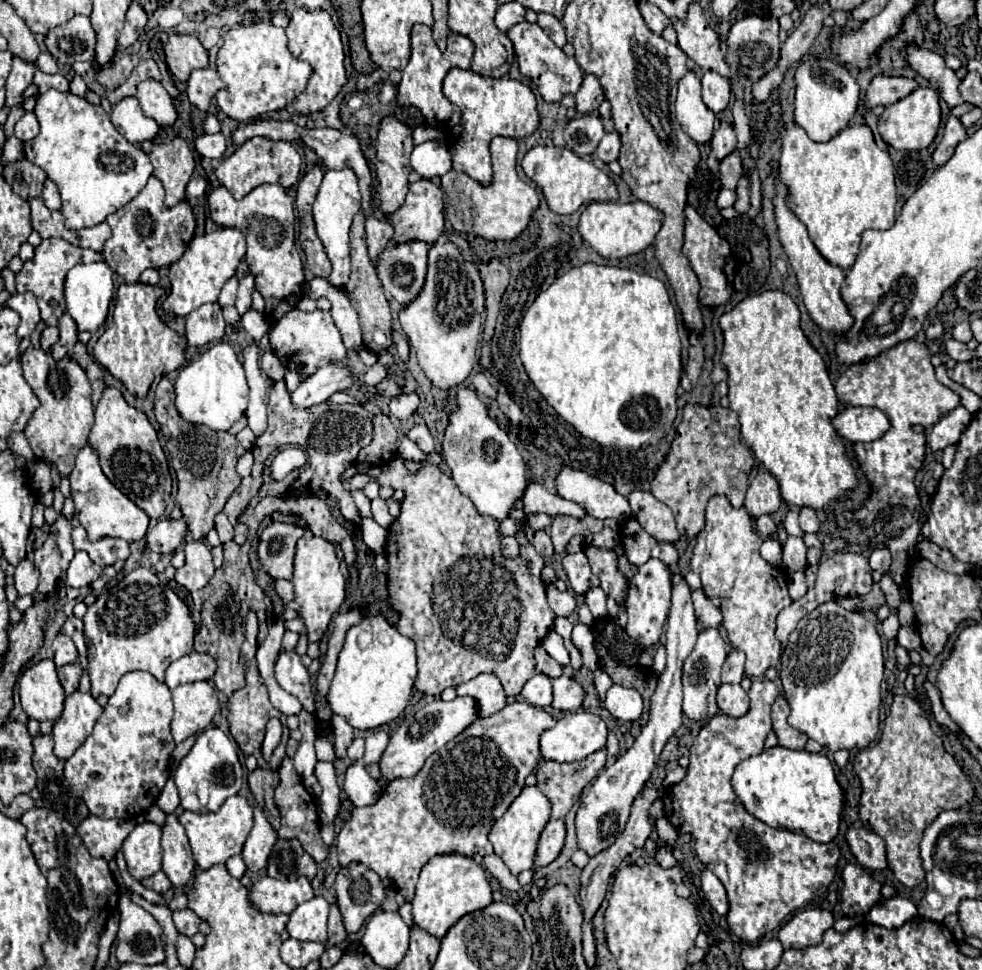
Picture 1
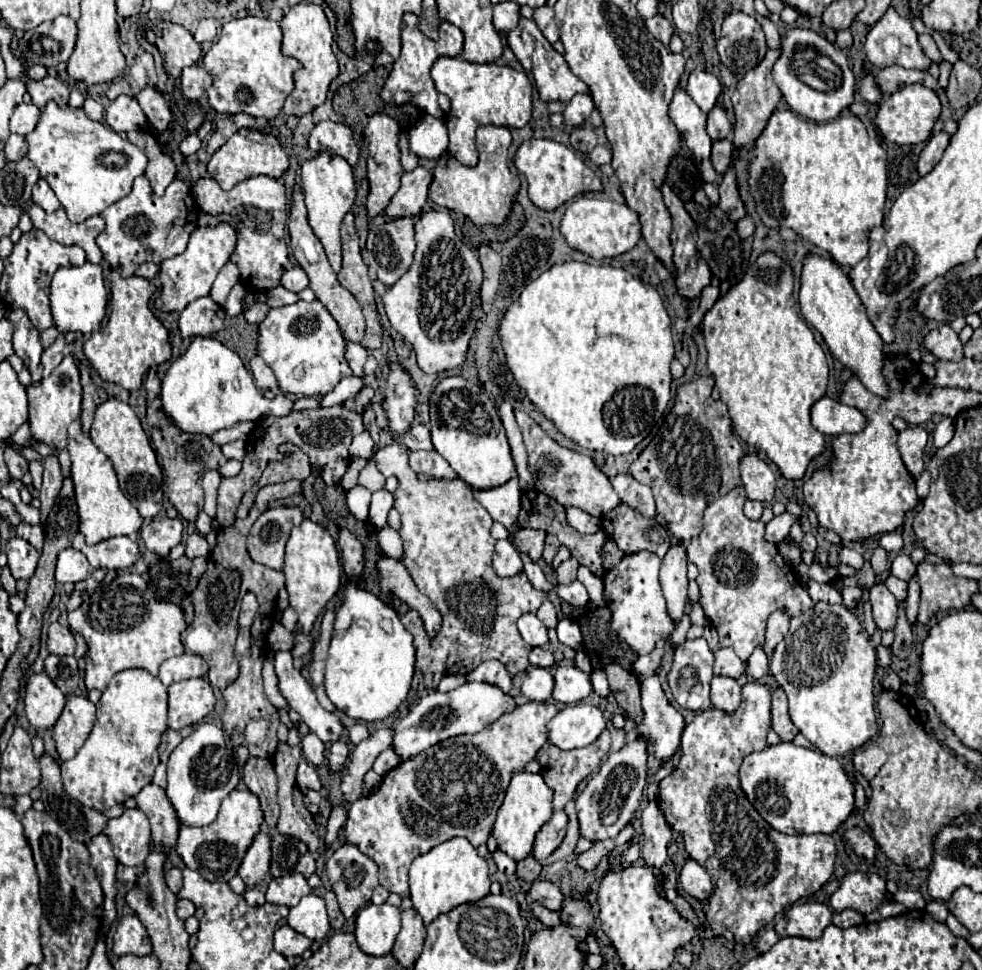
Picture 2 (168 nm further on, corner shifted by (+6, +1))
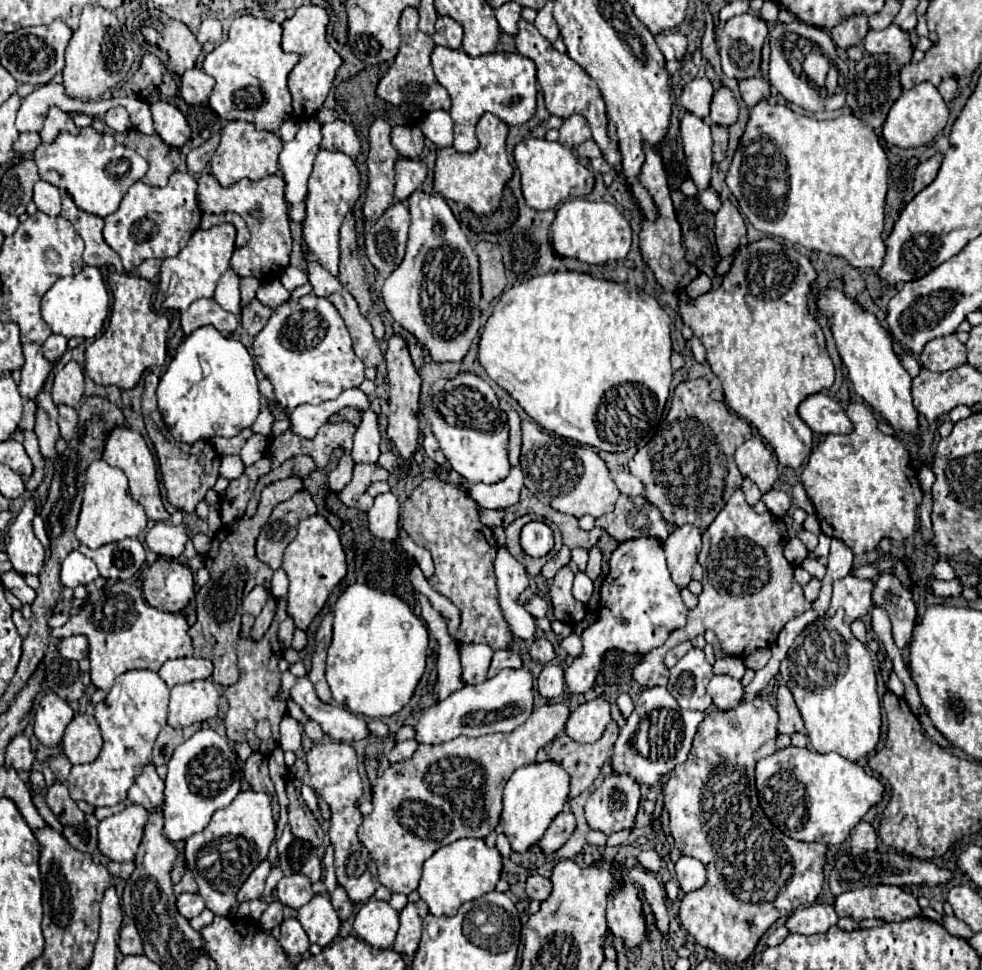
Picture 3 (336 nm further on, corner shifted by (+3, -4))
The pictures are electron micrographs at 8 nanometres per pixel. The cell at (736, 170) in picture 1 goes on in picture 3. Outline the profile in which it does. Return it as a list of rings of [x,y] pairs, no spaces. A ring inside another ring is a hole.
[[[712,124],[710,128],[712,128],[712,140],[714,140],[714,146],[712,146],[714,162],[720,162],[724,160],[726,148],[728,148],[728,128],[722,128],[718,124]]]

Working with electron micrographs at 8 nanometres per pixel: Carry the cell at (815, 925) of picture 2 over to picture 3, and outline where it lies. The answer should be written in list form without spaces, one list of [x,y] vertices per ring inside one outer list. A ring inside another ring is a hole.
[[[812,904],[812,906],[798,908],[786,920],[786,926],[788,926],[790,932],[810,936],[810,934],[826,932],[836,922],[838,922],[838,916],[836,916],[834,906],[830,906],[830,904]]]

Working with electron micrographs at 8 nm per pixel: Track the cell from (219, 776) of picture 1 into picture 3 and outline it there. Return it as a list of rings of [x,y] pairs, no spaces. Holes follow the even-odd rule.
[[[202,728],[194,736],[190,736],[184,744],[176,748],[168,762],[166,788],[164,788],[164,836],[170,842],[188,840],[192,834],[202,832],[212,814],[218,808],[228,806],[234,796],[240,792],[240,766],[236,762],[236,752],[228,746],[226,738],[222,738],[212,728]]]

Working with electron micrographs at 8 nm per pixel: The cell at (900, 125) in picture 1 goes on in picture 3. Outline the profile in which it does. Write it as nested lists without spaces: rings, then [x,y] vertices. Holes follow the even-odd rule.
[[[922,82],[910,90],[904,90],[902,96],[894,102],[882,126],[882,136],[886,142],[900,146],[900,148],[924,146],[924,144],[930,144],[938,132],[942,132],[942,128],[948,122],[948,114],[950,114],[948,106],[944,104],[938,88],[930,82]]]

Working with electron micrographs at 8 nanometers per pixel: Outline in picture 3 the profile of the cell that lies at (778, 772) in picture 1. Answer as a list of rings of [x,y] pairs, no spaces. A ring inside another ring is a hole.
[[[796,746],[778,750],[758,762],[756,788],[760,806],[776,828],[794,840],[828,846],[842,844],[862,816],[884,796],[884,784],[866,774],[856,762],[836,752],[818,754],[810,748]]]

